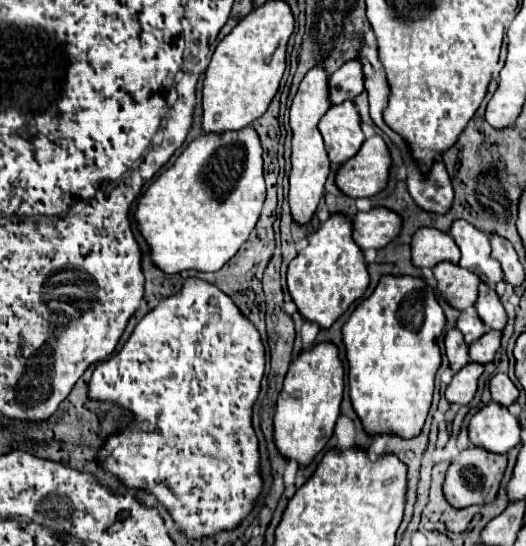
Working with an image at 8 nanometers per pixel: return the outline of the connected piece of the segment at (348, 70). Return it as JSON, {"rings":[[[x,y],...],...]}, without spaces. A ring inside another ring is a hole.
{"rings":[[[359,56],[345,62],[339,70],[335,70],[329,76],[329,94],[333,104],[353,100],[363,90],[365,90],[365,74],[363,74],[363,64]]]}

